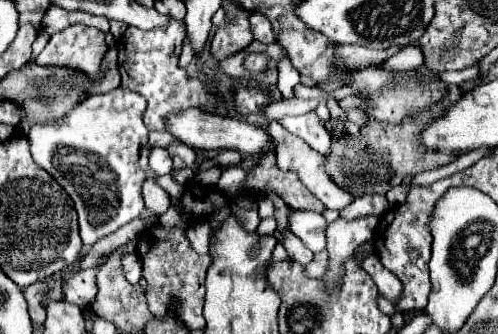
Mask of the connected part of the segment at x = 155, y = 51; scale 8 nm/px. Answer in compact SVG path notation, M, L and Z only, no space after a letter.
M170 17L168 27L142 31L128 27L118 39L118 69L122 75L122 85L144 95L148 109L144 113L144 123L150 131L164 131L164 117L170 111L210 105L214 99L204 91L204 85L198 79L190 79L184 69L178 67L178 57L184 41L184 23Z

